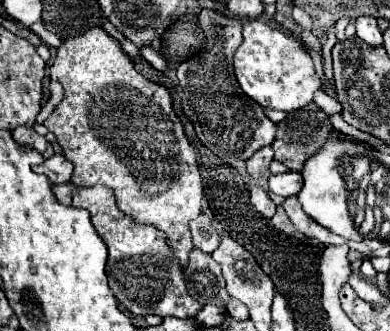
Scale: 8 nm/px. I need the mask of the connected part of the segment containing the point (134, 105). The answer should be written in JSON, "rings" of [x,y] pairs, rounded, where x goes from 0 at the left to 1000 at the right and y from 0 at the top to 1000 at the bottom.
{"rings":[[[238,82],[197,118],[167,118],[146,148],[131,196],[131,239],[151,245],[167,269],[162,305],[121,353],[115,384],[141,402],[162,468],[187,492],[187,553],[203,565],[269,559],[295,577],[300,625],[341,656],[351,674],[392,680],[428,710],[428,740],[464,807],[479,801],[485,764],[495,758],[485,662],[515,644],[521,547],[500,486],[500,456],[485,438],[469,378],[444,335],[438,287],[418,257],[372,239],[310,154],[295,118],[274,118],[274,100]]]}

